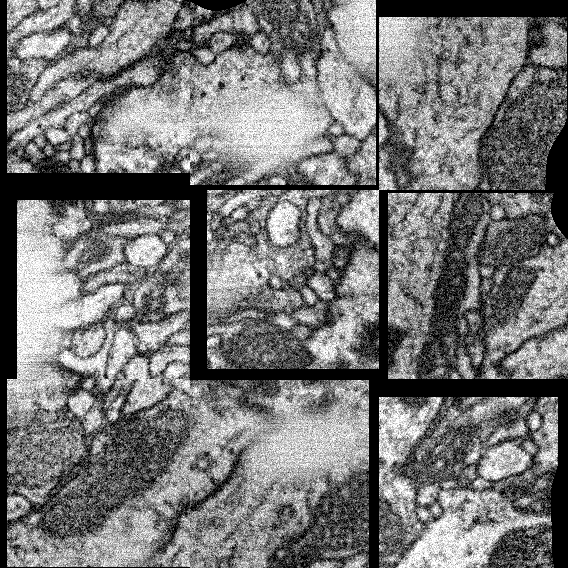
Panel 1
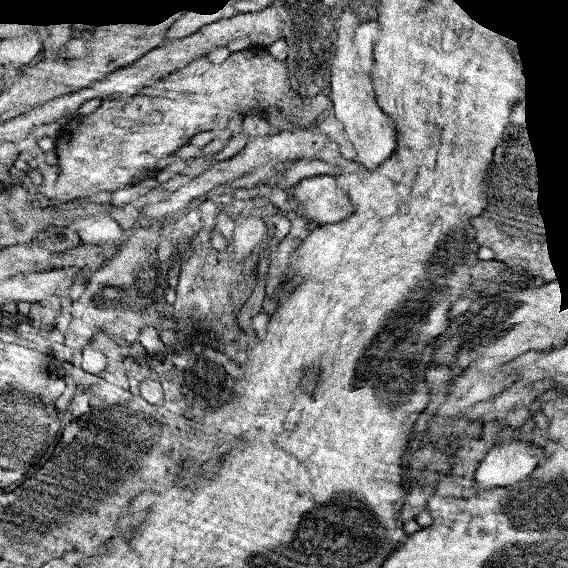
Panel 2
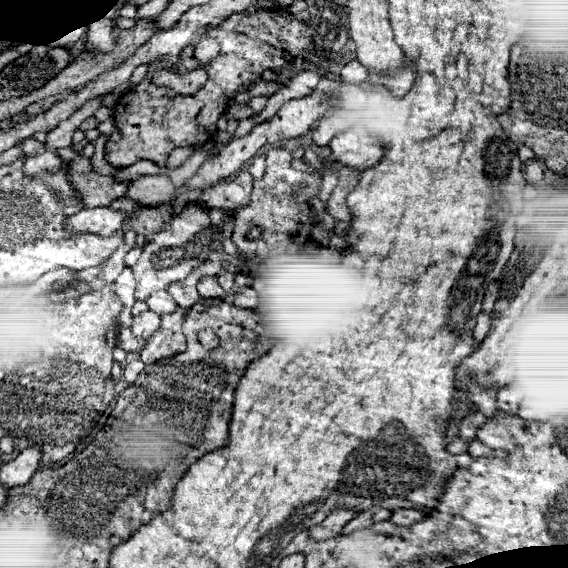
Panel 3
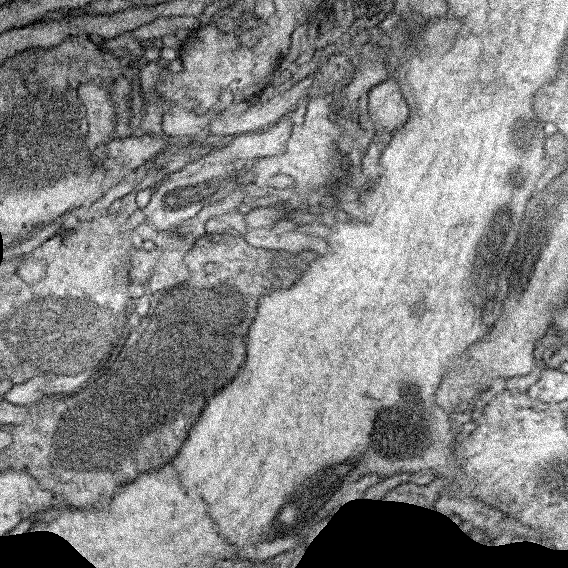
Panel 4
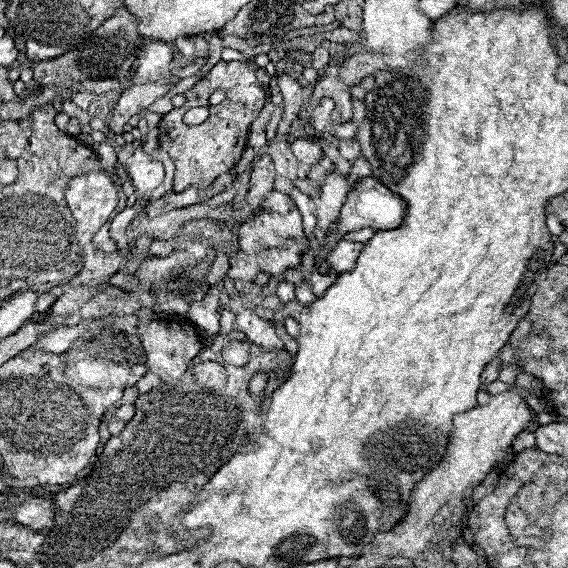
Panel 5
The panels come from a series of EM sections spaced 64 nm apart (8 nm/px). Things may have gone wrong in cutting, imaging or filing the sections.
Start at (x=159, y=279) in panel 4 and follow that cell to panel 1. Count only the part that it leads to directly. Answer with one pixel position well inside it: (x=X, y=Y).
(x=149, y=390)

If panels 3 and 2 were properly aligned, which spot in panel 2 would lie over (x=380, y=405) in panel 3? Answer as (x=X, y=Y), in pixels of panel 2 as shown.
(x=327, y=465)

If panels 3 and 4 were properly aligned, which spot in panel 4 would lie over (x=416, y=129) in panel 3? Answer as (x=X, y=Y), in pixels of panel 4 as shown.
(x=450, y=90)

